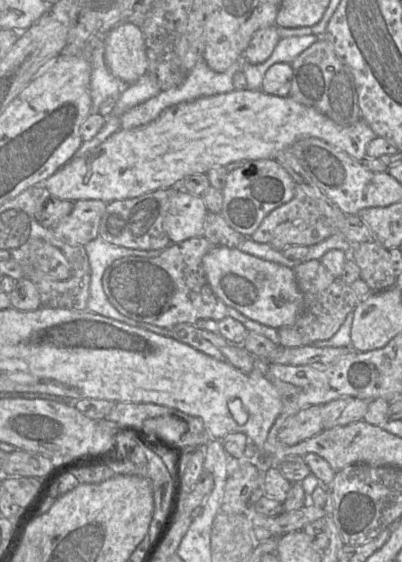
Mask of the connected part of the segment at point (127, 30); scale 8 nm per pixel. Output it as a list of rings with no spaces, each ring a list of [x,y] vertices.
[[[128,22],[112,28],[105,39],[104,59],[109,71],[128,85],[148,75],[148,59],[141,29]]]

